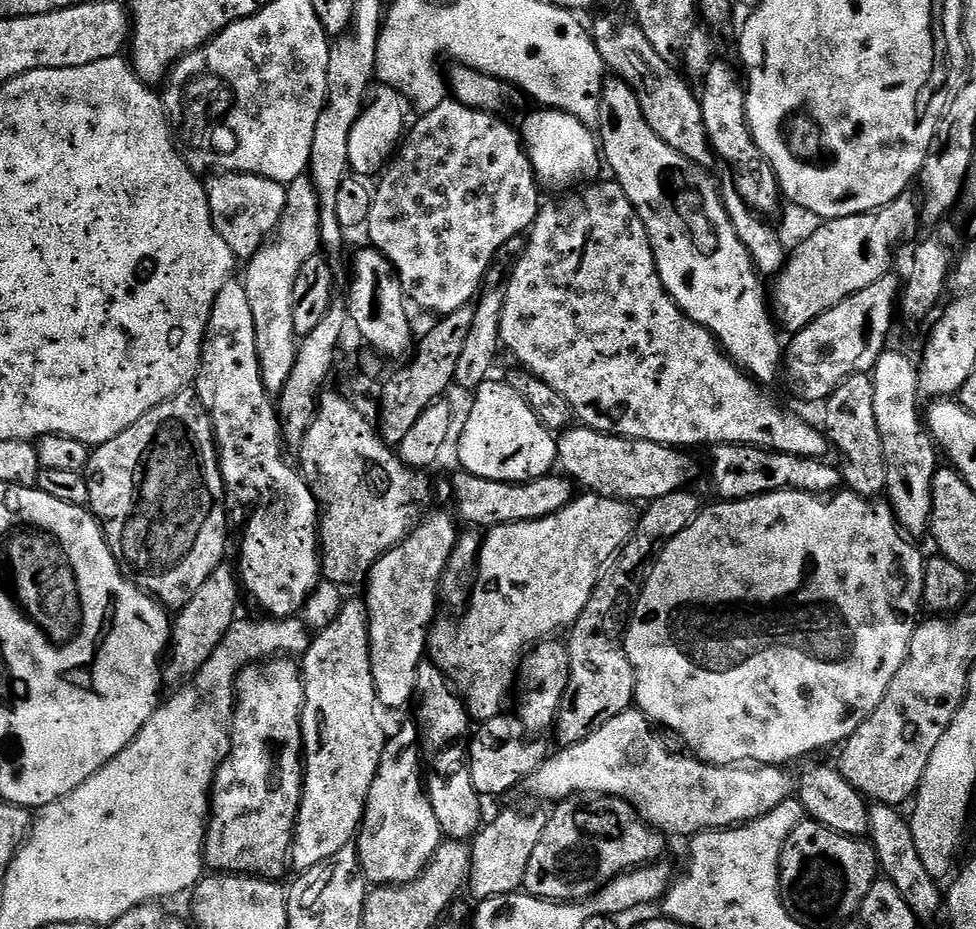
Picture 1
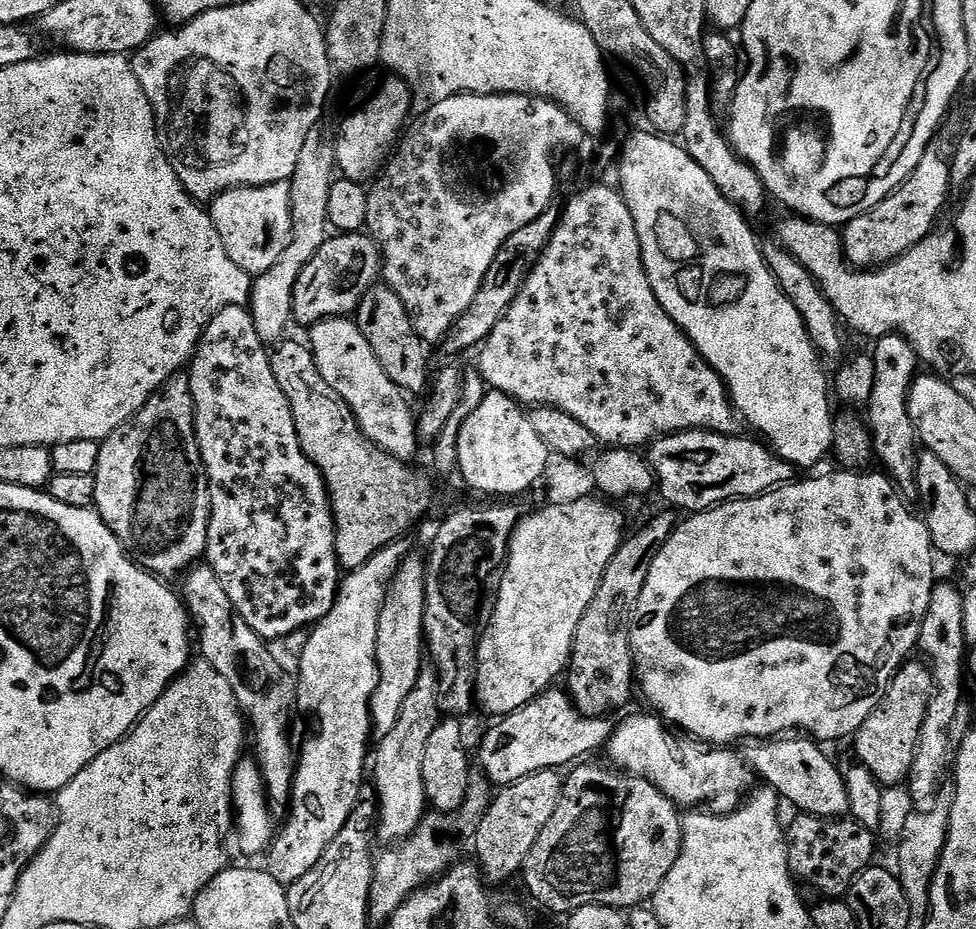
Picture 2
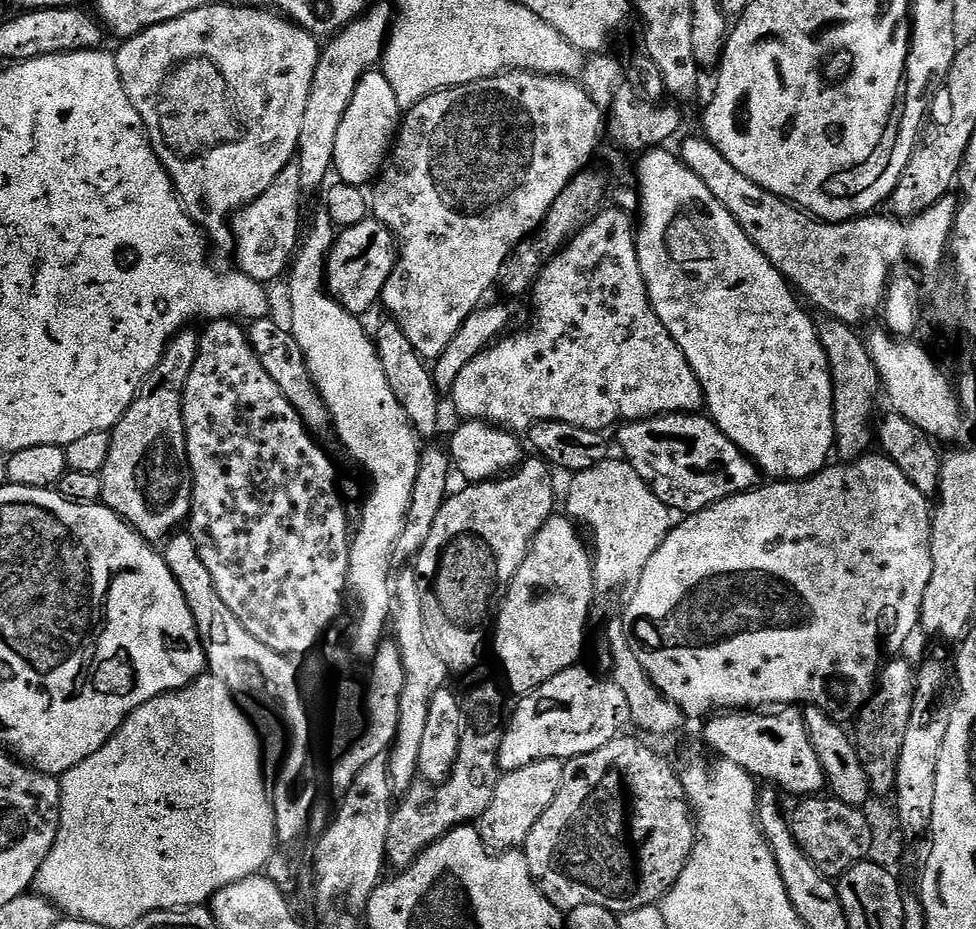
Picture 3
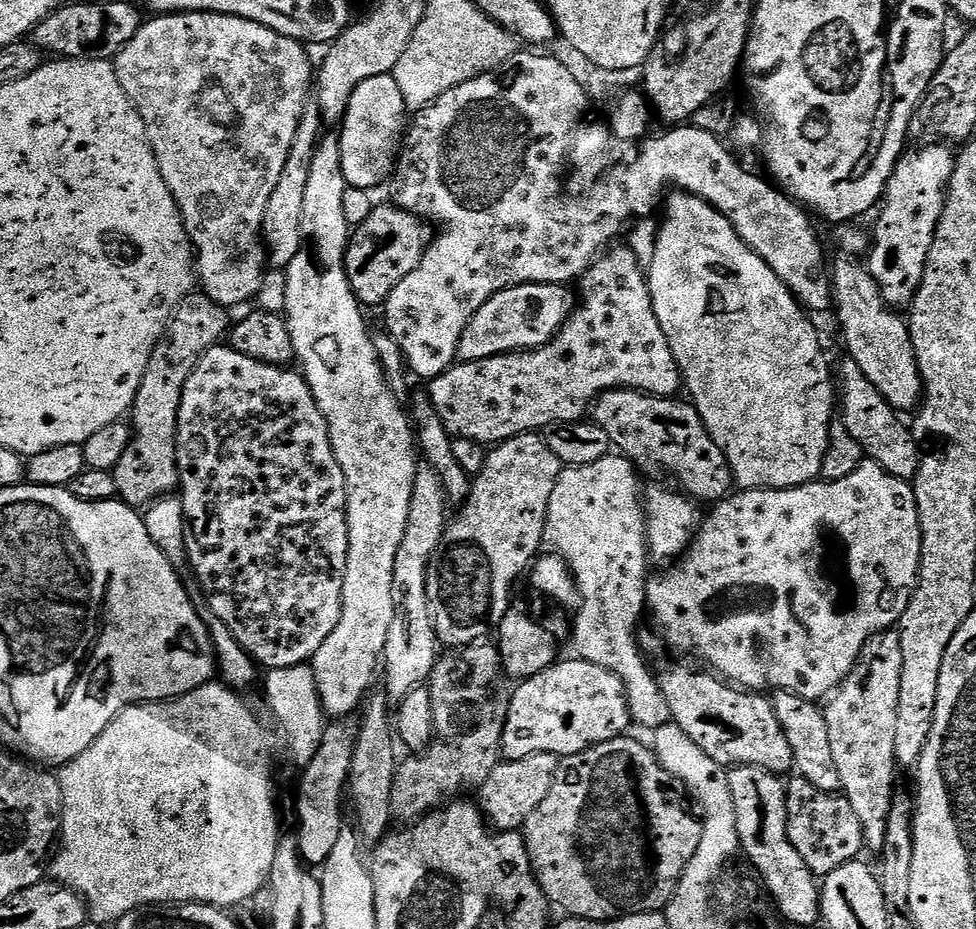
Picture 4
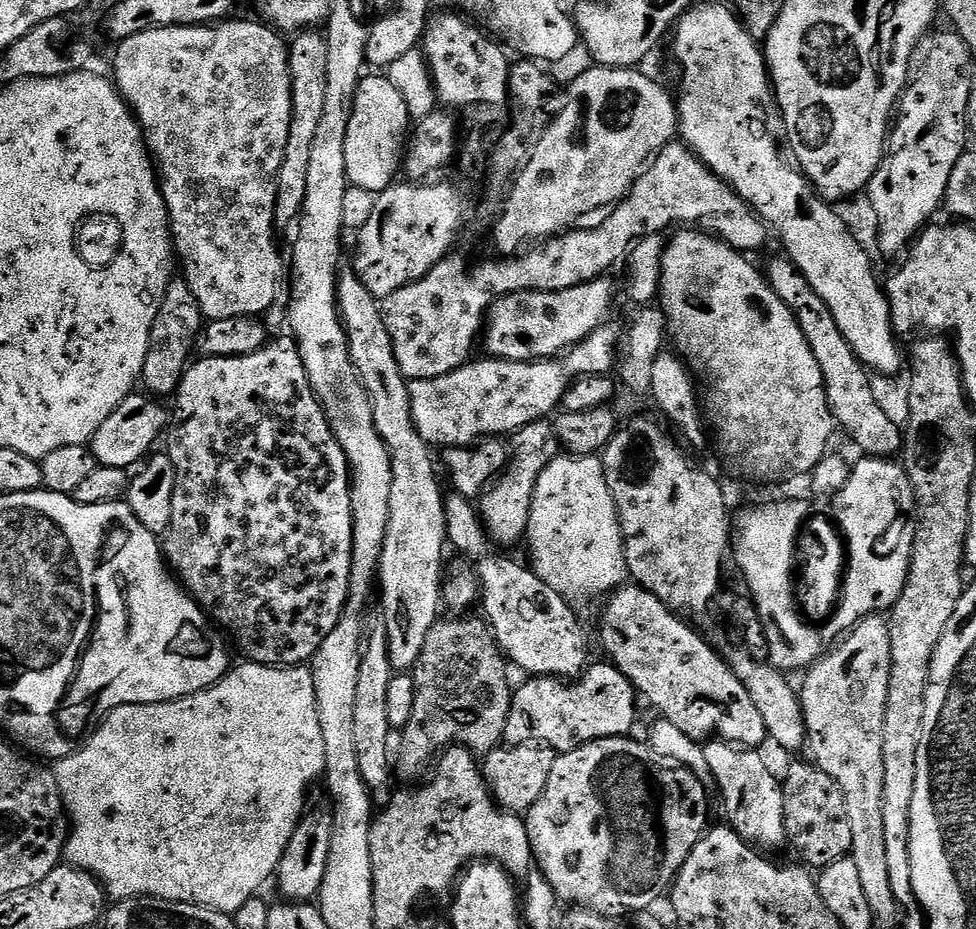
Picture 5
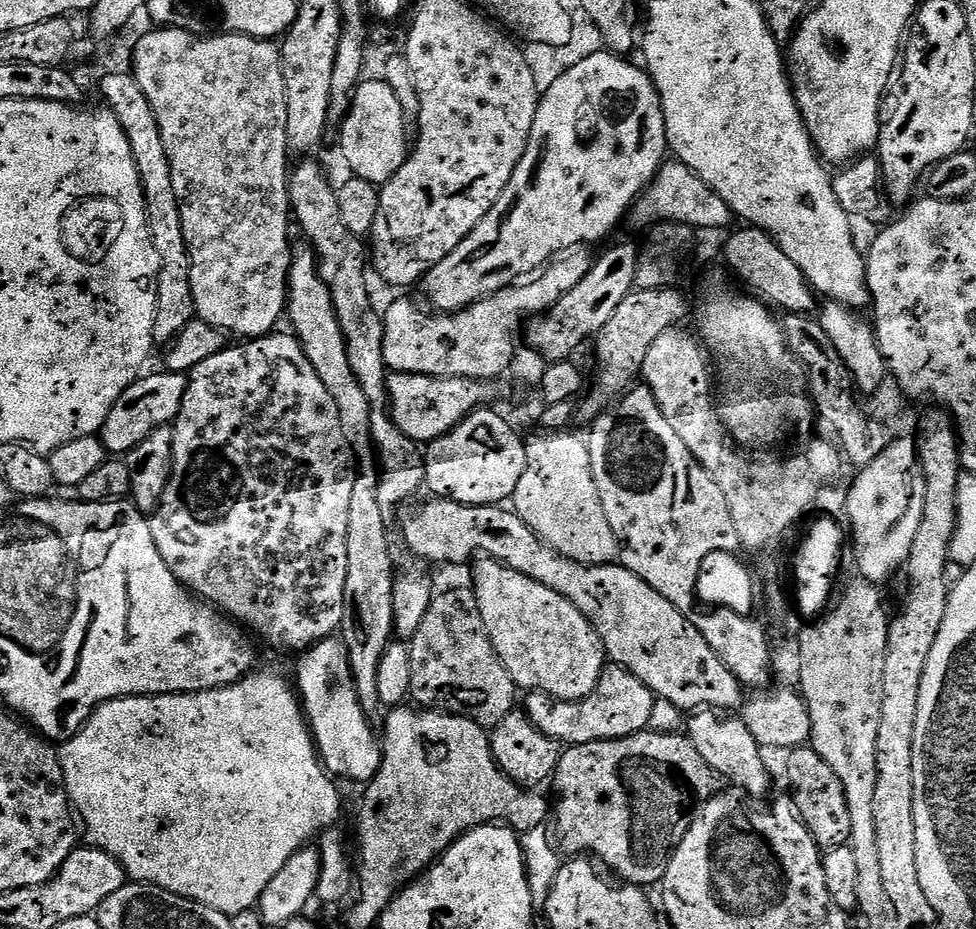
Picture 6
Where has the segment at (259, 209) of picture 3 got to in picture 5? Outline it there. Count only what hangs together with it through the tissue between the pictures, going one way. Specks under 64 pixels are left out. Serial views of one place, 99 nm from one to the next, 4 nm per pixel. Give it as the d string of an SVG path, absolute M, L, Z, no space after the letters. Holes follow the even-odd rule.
M304 30L291 41L288 61L292 70L292 122L286 154L276 180L276 222L281 229L297 223L304 210L306 198L306 170L310 170L310 150L321 124L322 110L326 110L326 54L328 42L319 31Z

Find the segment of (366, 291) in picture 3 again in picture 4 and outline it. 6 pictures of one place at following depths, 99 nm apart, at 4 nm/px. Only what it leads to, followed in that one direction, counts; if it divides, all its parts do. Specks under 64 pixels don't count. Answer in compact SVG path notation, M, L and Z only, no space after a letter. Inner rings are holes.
M385 202L384 205L373 207L370 218L362 222L351 233L348 241L348 253L344 259L344 269L348 271L348 281L352 293L361 305L383 305L390 290L406 278L406 274L414 271L422 262L424 250L430 243L430 236L424 233L425 221L412 216L400 208Z

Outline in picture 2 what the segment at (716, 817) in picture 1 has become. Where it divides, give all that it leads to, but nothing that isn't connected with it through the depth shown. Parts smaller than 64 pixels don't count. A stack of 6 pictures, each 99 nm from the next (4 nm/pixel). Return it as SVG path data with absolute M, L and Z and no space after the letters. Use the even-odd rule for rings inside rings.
M651 715L632 716L615 725L606 745L606 753L613 760L609 761L619 771L651 782L677 809L696 810L710 806L718 816L735 812L754 788L754 773L748 767L747 759L728 746L709 746L695 738L675 740L667 732L669 729L662 723L661 717Z

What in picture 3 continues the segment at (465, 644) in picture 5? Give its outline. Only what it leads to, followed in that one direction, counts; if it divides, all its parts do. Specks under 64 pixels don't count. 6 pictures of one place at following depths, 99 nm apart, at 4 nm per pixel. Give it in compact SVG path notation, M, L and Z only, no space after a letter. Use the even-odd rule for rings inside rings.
M484 684L469 694L466 716L472 719L472 725L461 731L460 749L452 772L441 784L413 783L392 809L390 831L386 833L386 860L391 867L393 864L396 870L409 868L421 852L441 840L451 828L479 821L480 816L486 814L486 806L490 806L494 798L498 779L498 746L504 737L506 724L505 717L500 717L503 704L499 690L492 684Z

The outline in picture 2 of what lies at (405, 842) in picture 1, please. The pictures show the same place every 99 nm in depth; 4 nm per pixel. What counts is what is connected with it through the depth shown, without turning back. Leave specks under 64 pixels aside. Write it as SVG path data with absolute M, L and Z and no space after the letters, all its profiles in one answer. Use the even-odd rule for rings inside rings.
M428 670L421 671L416 689L412 691L410 698L406 698L394 730L379 737L380 745L376 744L374 748L376 765L371 765L370 772L371 775L372 772L376 775L374 794L378 799L378 836L388 846L407 840L426 815L428 795L422 782L422 758L426 758L426 742L430 734L434 734L438 723L438 716L434 711L437 707L438 680L432 672L431 674Z

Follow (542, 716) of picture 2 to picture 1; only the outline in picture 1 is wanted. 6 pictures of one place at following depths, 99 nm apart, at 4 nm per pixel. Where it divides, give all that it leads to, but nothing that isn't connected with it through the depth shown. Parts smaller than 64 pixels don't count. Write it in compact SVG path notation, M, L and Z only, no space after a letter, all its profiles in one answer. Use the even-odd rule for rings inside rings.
M501 714L483 721L477 727L480 729L476 728L471 737L472 745L467 745L466 748L472 785L482 798L504 796L511 788L516 788L519 784L521 787L528 777L533 776L543 766L550 755L550 749L540 741L543 739L529 738L519 719L515 715L508 715Z

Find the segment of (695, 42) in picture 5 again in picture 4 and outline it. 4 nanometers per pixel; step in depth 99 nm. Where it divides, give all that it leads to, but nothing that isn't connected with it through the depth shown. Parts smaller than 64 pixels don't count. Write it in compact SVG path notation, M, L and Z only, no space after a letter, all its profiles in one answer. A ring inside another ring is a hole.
M844 258L830 268L830 287L834 297L834 312L844 331L847 355L858 366L871 384L884 395L884 399L897 410L915 409L924 394L920 370L912 349L905 317L882 298L880 287L859 259Z

